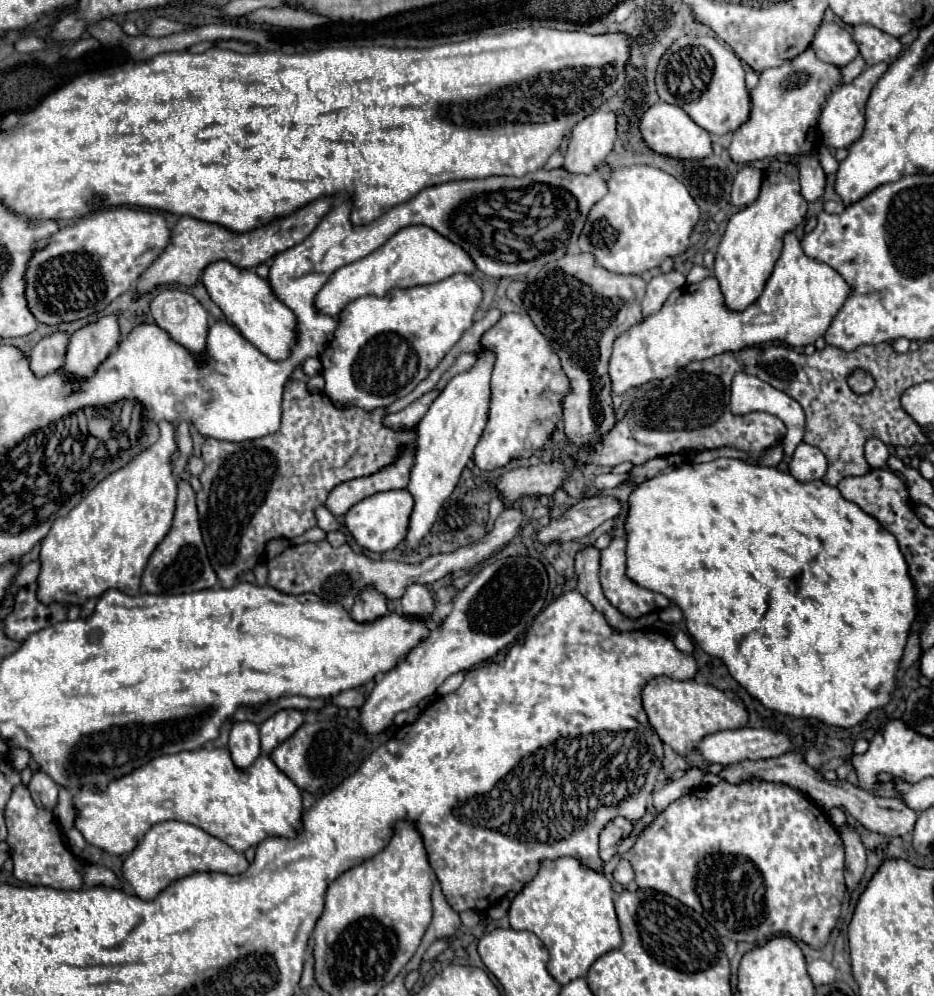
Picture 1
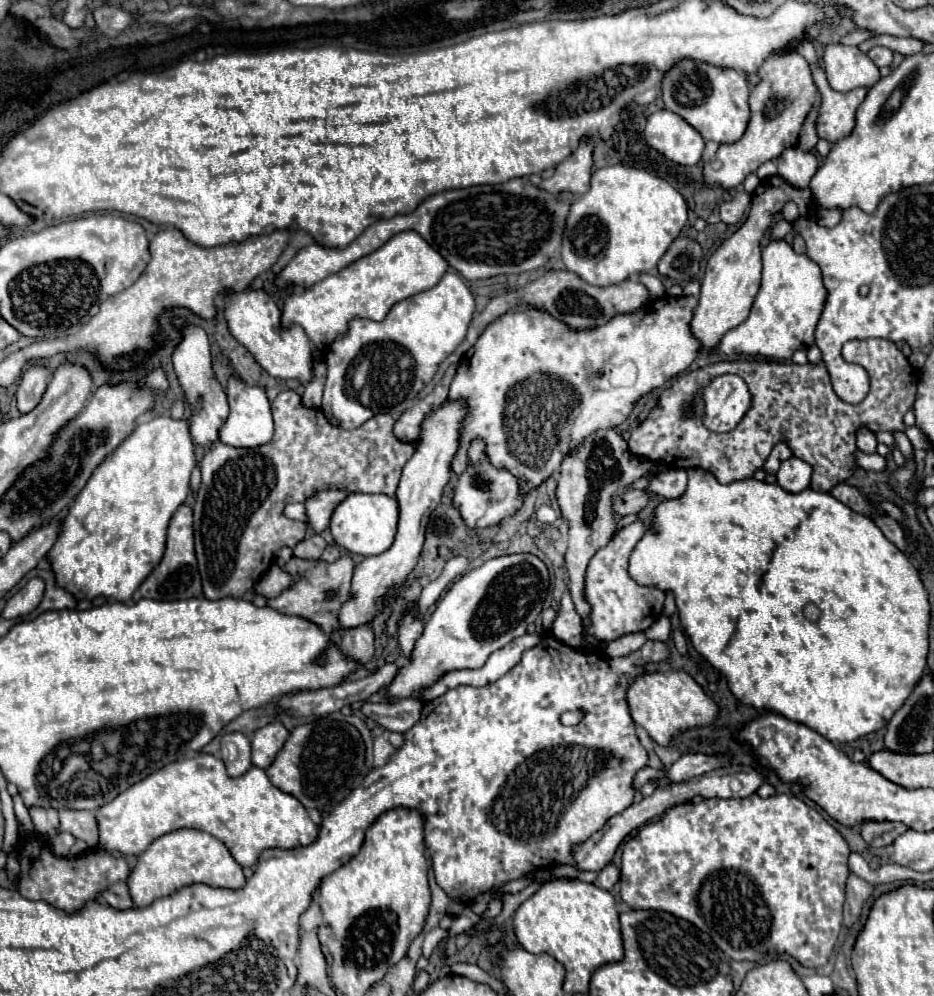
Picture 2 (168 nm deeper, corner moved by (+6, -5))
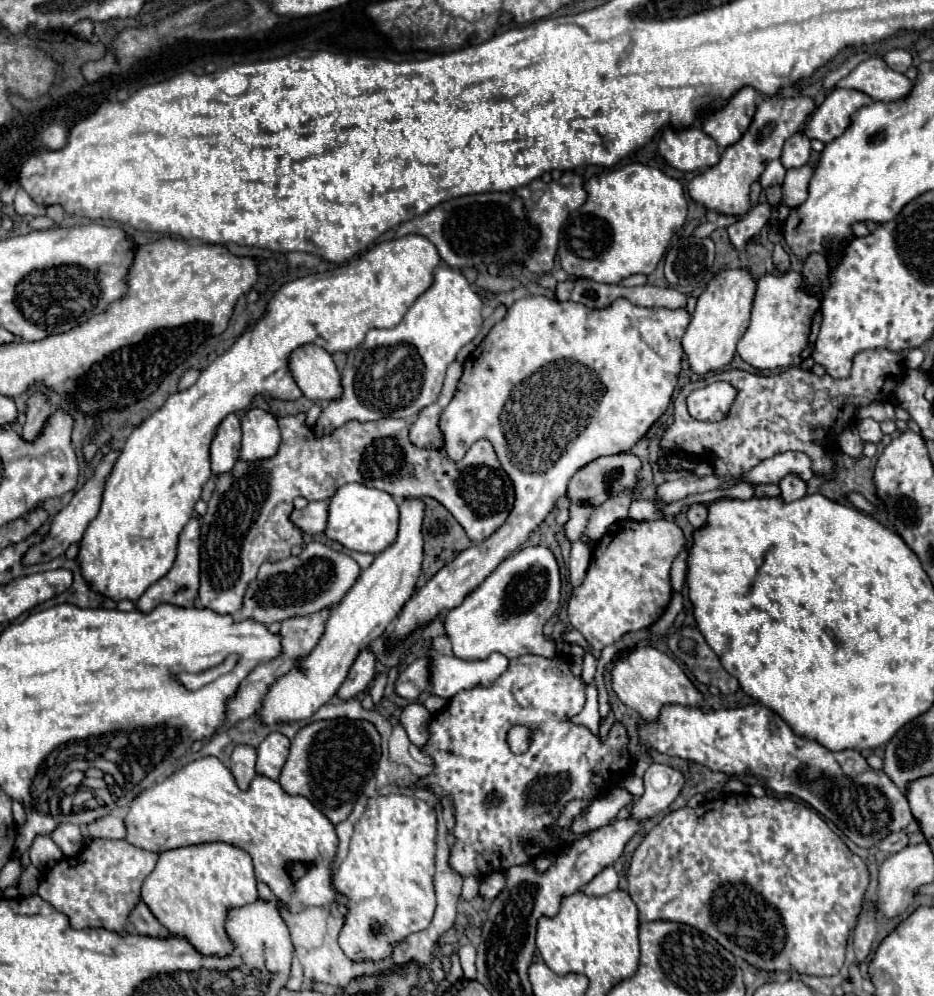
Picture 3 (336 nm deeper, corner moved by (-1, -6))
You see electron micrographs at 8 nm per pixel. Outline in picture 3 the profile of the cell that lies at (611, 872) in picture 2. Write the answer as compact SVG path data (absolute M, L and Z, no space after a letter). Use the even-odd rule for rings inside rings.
M605 867L593 881L583 887L585 895L607 895L619 887L619 875L613 867Z

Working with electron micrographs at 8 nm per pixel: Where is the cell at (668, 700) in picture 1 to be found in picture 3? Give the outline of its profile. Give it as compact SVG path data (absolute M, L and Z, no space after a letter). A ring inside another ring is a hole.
M655 647L633 649L625 659L617 661L611 671L611 681L617 697L649 723L655 723L659 719L663 705L703 707L703 695L689 681L679 663L675 663L669 655L657 651Z

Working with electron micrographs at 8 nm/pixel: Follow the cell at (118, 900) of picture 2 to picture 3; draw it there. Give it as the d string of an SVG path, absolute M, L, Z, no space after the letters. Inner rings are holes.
M139 901L131 913L129 913L129 923L133 925L135 933L139 935L151 935L151 937L167 937L169 931L155 919L155 915L149 911L149 907Z

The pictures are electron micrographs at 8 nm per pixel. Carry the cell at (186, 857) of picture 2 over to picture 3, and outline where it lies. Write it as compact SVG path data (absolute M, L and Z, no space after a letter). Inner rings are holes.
M201 843L159 853L157 865L143 881L141 899L173 935L187 937L203 955L229 955L233 945L223 929L229 907L257 899L253 863L247 851L229 843Z

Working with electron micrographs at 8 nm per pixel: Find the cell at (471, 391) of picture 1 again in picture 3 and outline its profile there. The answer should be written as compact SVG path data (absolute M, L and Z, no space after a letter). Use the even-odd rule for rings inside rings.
M409 497L399 505L399 511L401 519L395 543L387 547L383 553L379 553L371 563L371 567L361 571L355 585L331 611L331 617L327 619L325 625L325 633L321 635L317 647L303 659L305 673L291 669L287 675L277 679L275 685L265 695L263 707L259 709L259 715L265 723L269 725L275 721L293 723L299 719L307 719L321 705L329 703L335 697L341 683L345 681L345 675L353 665L357 653L391 627L391 623L405 607L405 603L415 593L415 583L421 573L421 561L423 561L421 525L425 517L425 503L419 497Z

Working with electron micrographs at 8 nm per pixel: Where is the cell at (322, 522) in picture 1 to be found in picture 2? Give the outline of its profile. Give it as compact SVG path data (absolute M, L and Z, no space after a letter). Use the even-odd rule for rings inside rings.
M300 502L288 504L288 506L284 508L284 514L286 514L288 518L292 518L292 520L300 520L300 522L304 522L304 520L306 520L306 514L304 514L304 506L302 506Z

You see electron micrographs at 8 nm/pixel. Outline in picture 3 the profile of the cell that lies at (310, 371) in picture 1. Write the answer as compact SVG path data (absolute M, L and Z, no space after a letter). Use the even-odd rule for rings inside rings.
M405 235L401 239L383 241L371 247L343 267L307 275L283 285L269 301L269 309L253 329L245 331L227 353L217 357L205 371L201 371L193 387L173 393L167 403L139 427L135 427L125 441L125 447L105 479L101 509L85 529L79 543L77 561L89 587L113 601L129 599L135 603L149 585L159 581L171 569L177 553L177 537L185 523L193 517L193 507L201 497L201 487L211 477L209 443L219 421L229 413L247 409L255 395L299 399L301 390L287 369L287 357L293 349L305 343L317 343L330 354L347 353L365 339L369 329L395 327L413 301L431 287L433 271L439 267L439 263L441 257L429 239L421 235Z

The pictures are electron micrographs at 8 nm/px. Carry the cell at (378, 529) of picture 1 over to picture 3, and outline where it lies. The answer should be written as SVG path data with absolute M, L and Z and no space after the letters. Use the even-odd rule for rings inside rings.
M349 483L341 487L337 495L333 495L329 501L329 521L325 535L347 549L377 555L395 543L397 527L399 527L399 507L393 501L393 497L385 491L365 487L359 483Z

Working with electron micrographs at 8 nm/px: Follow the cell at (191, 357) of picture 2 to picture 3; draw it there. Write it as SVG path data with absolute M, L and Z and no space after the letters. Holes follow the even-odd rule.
M229 413L217 427L211 447L209 447L209 457L211 457L211 469L213 473L229 471L233 463L239 457L239 443L241 443L241 425L235 413Z

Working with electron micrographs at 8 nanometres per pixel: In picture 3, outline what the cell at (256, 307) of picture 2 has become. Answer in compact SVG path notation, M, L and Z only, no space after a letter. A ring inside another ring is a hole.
M309 343L301 345L289 355L287 367L307 399L331 401L341 395L339 371L325 349Z

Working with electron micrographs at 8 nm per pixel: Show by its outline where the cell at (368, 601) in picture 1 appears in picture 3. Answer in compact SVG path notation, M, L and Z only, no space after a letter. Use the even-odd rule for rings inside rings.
M363 649L363 651L357 655L355 663L351 665L347 679L345 679L343 685L339 687L337 697L339 697L341 701L353 699L359 691L363 691L363 689L369 687L369 683L373 681L373 677L375 677L375 655L373 655L369 649Z

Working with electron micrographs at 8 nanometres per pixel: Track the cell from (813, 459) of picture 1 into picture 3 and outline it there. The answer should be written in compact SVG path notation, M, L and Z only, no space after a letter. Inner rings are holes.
M789 473L787 477L783 477L779 485L781 485L781 499L785 499L785 501L801 499L807 493L807 483L795 473Z

